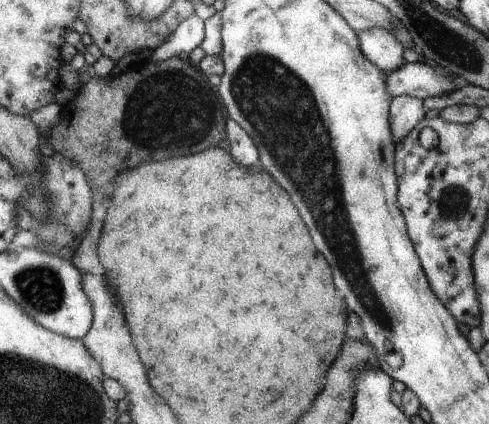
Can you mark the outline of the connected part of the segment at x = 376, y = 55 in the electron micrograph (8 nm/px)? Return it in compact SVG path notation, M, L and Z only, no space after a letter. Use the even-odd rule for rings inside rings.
M372 27L357 35L364 55L385 73L396 71L406 63L403 57L404 45L392 32L380 27Z

